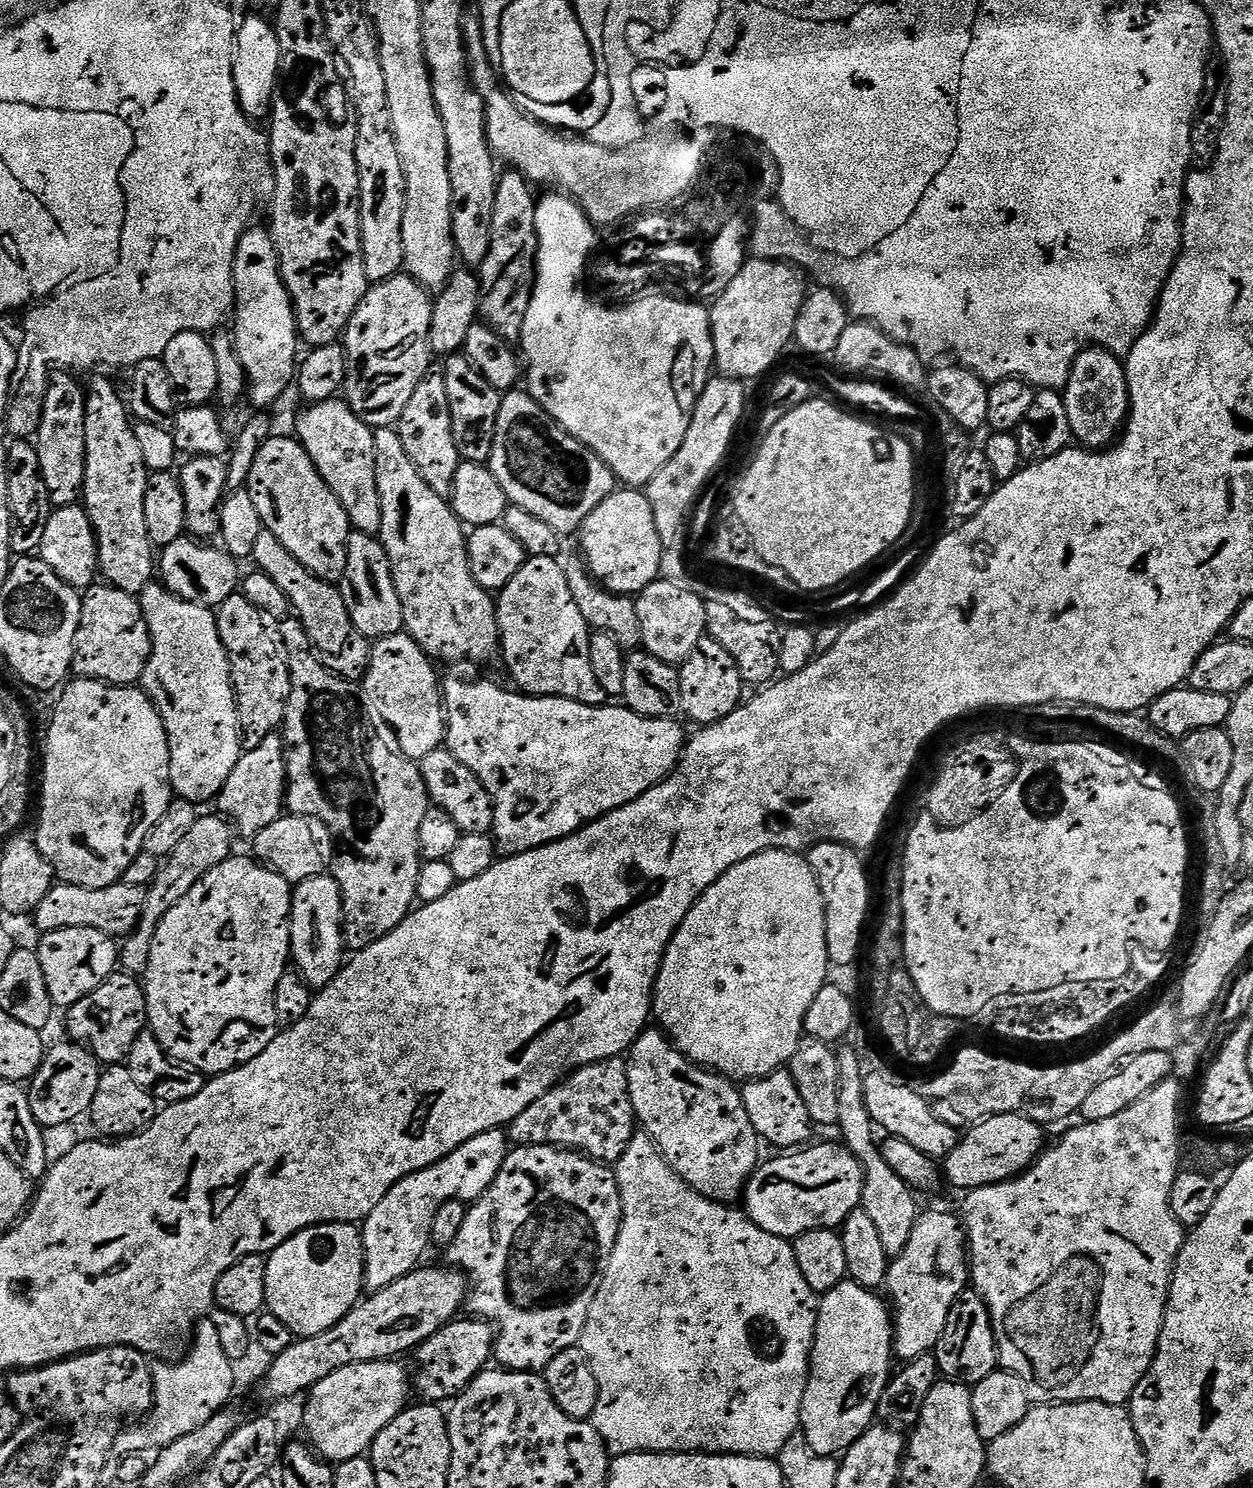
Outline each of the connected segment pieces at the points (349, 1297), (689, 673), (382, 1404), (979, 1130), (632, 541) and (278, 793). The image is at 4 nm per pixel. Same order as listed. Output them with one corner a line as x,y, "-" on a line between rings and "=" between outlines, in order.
316,1224
312,1228
303,1228
275,1248
267,1257
267,1262
267,1311
272,1312
274,1318
286,1322
296,1338
317,1336
342,1322
348,1311
360,1303
365,1291
364,1237
361,1229
354,1224
=
706,634
700,639
698,646
690,650
690,658
686,658
679,669
680,712
688,715
696,726
716,724
740,707
746,691
744,679
738,674
734,658
730,658
725,647
711,636
=
393,1358
347,1364
310,1389
306,1396
308,1405
304,1408
304,1428
308,1431
311,1447
323,1459
339,1462
364,1456
378,1434
409,1407
410,1372
400,1363
=
1003,1112
997,1116
988,1116
979,1124
971,1125
961,1135
960,1145
950,1153
943,1161
942,1172
956,1188
971,1190
973,1188
985,1188
987,1184
1000,1184
1004,1180
1013,1180
1022,1172
1027,1172
1045,1151
1045,1129
1029,1116
1021,1116
1018,1112
=
617,490
609,494
584,520
579,536
589,572
612,592
632,596
660,576
665,548
655,526
651,502
643,491
=
273,734
262,738
258,746
247,749
241,755
238,766
230,770
230,778
226,778
226,786
222,786
214,804
220,807
217,808
219,815
231,821
239,835
241,832
245,838
251,838
266,830
266,826
270,826
270,822
274,822
285,811
287,787
284,737

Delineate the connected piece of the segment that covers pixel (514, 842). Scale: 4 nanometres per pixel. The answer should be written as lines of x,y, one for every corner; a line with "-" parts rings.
445,679
442,684
444,710
448,717
446,747
454,754
454,758
458,758
458,762
470,766
472,773
480,779
482,786
486,786
486,790
492,795
492,805
494,805
492,832
501,853
517,856
520,852
529,852
532,848
552,844
556,840
574,834
579,828
601,820
606,814
618,810
618,806
626,806
626,802
634,802
643,792
650,790
660,780
666,779
674,771
676,763
680,761
680,755
684,752
686,735
684,736
683,730
675,724
677,722
675,719
663,716
639,716
627,706
612,708
613,706
583,704
557,696
526,696
519,690
508,688
503,688
492,680

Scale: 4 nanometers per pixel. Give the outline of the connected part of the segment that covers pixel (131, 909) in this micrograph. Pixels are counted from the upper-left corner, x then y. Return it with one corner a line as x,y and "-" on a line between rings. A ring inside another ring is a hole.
57,882
52,885
50,894
46,894
46,898
42,898
42,902
38,902
36,907
34,919
36,919
37,933
89,928
102,930
102,934
113,938
123,938
133,932
140,921
144,894
143,887
130,886
123,882
101,888
87,888

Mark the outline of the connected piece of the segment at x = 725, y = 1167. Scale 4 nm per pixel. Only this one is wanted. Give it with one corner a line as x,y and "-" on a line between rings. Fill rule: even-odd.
649,1026
640,1033
640,1037
632,1044
626,1053
628,1066
628,1081
630,1082
630,1102
636,1111
636,1119
639,1127
648,1133
649,1138
656,1144
656,1149
664,1155
664,1161
680,1175
680,1179
696,1192
701,1192
708,1200
714,1200
717,1204
735,1205
743,1197
744,1188
748,1180
755,1174
761,1163
760,1148
762,1141
759,1134
754,1130
750,1122
750,1114
746,1114
743,1091
729,1077
722,1076
706,1068
701,1068
694,1060
689,1060
659,1027

